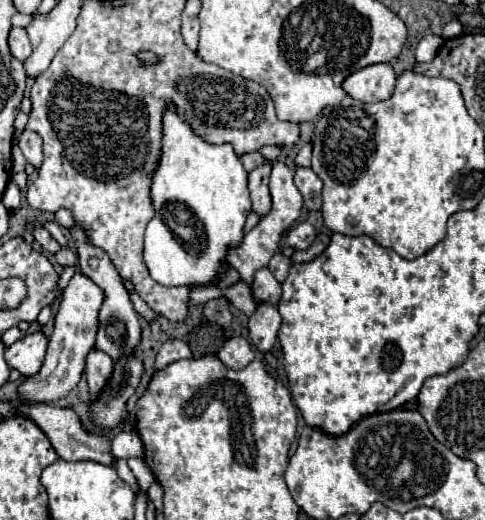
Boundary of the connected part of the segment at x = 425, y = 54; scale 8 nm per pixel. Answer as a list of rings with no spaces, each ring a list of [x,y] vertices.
[[[427,35],[427,37],[423,37],[423,39],[419,41],[417,49],[415,49],[415,59],[417,59],[419,63],[431,61],[431,59],[437,55],[441,43],[443,43],[443,39],[441,39],[439,35]]]

